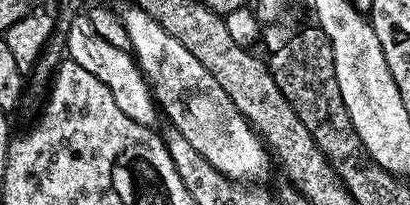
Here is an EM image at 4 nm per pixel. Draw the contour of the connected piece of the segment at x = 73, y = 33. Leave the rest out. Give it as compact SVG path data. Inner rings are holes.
M78 16L67 26L67 54L72 62L87 68L95 80L107 84L111 96L115 96L115 104L119 109L127 112L131 120L135 120L144 126L156 127L159 119L159 107L154 101L154 93L142 70L137 64L137 59L129 50L115 48L99 32L95 32L95 24L91 24L88 16Z

